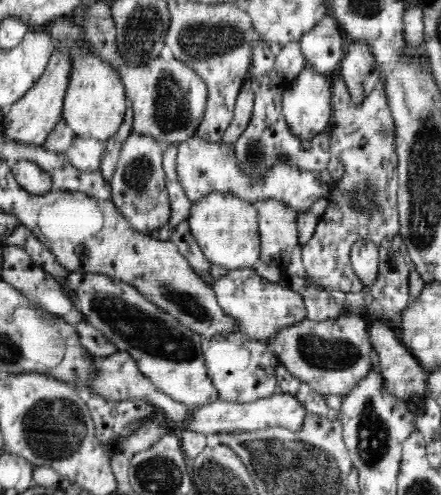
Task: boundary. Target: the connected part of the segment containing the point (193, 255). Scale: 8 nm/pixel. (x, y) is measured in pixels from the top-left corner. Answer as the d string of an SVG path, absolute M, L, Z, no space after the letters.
M183 222L182 225L171 232L170 235L170 240L177 245L179 252L183 254L184 257L187 257L187 260L194 266L194 269L198 271L199 277L212 286L215 278L212 278L210 275L211 262L205 258L198 242L192 237L188 222Z

